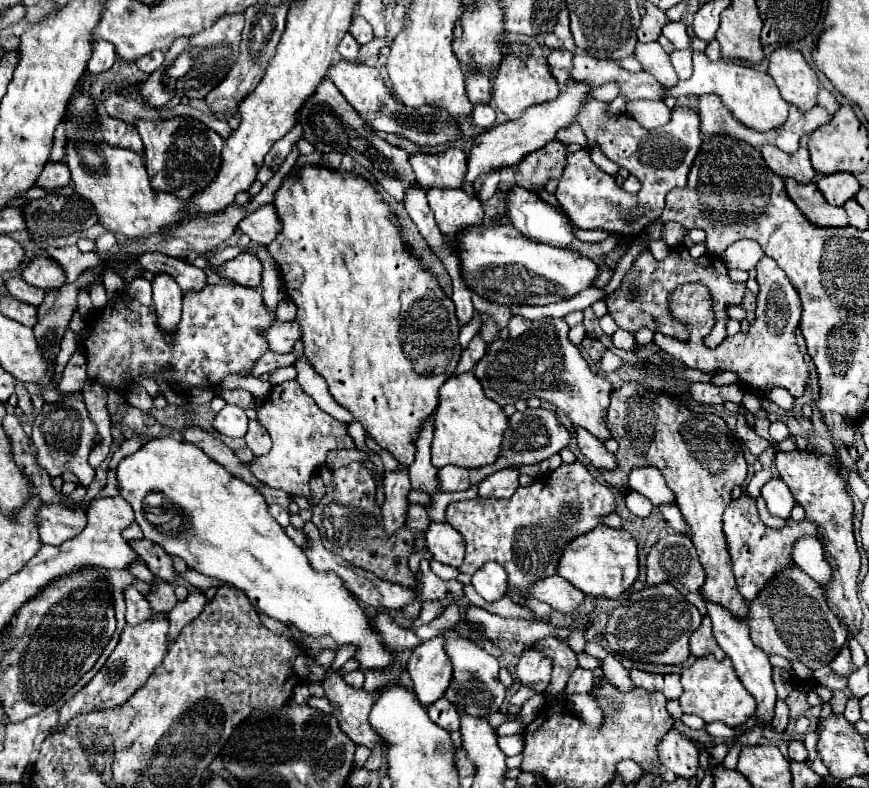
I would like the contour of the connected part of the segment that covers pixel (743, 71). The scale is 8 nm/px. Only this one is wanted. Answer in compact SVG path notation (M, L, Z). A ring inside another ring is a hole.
M670 21L662 29L664 35L675 47L675 49L690 48L693 52L693 74L688 80L680 80L674 88L668 90L668 96L702 96L702 94L716 94L724 106L730 110L730 114L734 118L738 118L738 122L742 122L744 126L758 130L758 132L768 132L774 130L778 126L782 126L788 118L788 104L786 100L780 96L774 80L766 74L766 72L758 72L754 68L730 62L730 60L718 60L718 62L710 62L706 58L706 54L694 51L691 47L690 37L687 34L687 28L680 21Z

